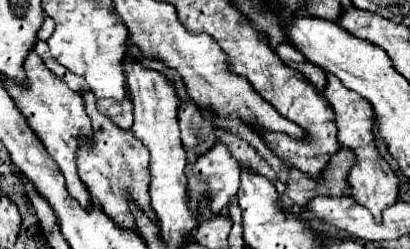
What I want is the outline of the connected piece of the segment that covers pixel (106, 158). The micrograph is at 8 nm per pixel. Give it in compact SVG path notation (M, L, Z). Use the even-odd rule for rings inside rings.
M90 91L82 93L82 97L86 103L86 113L90 115L92 127L94 127L92 141L80 143L80 149L78 149L78 173L80 173L82 183L88 187L90 195L96 199L96 203L102 207L102 211L118 227L138 233L134 215L130 211L130 201L134 201L152 221L158 223L156 213L152 213L150 193L148 193L148 185L150 185L148 149L132 135L132 131L124 131L124 129L116 127L108 117L104 117L96 109L96 97Z

